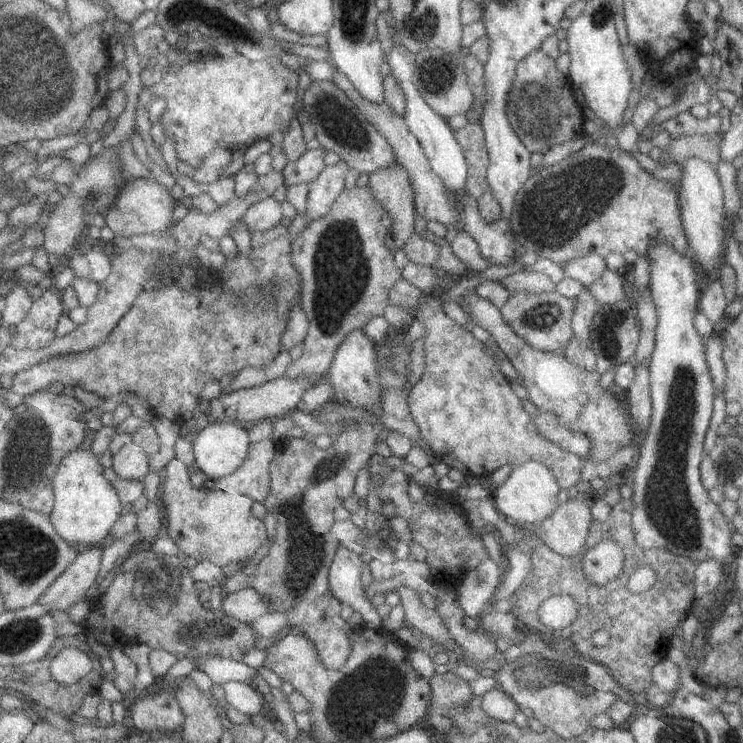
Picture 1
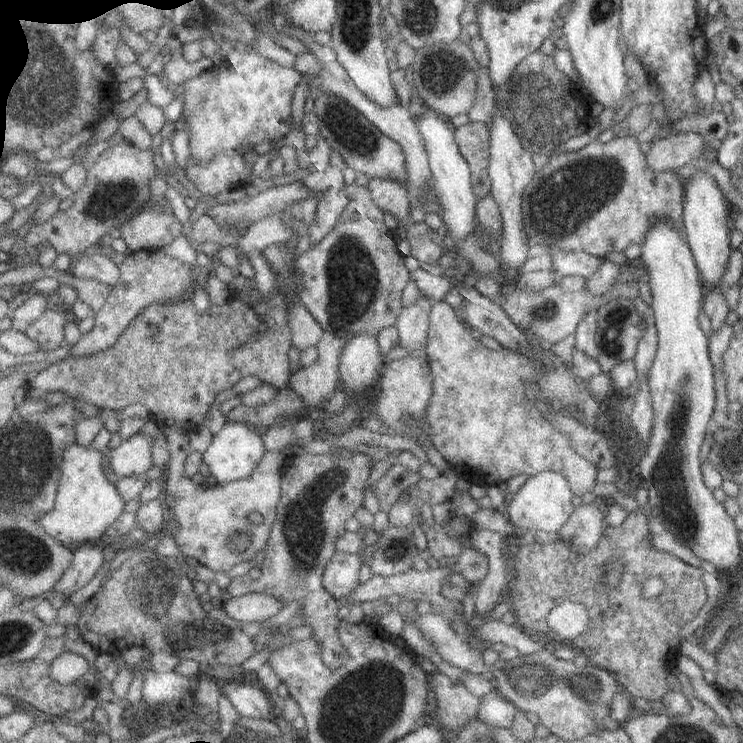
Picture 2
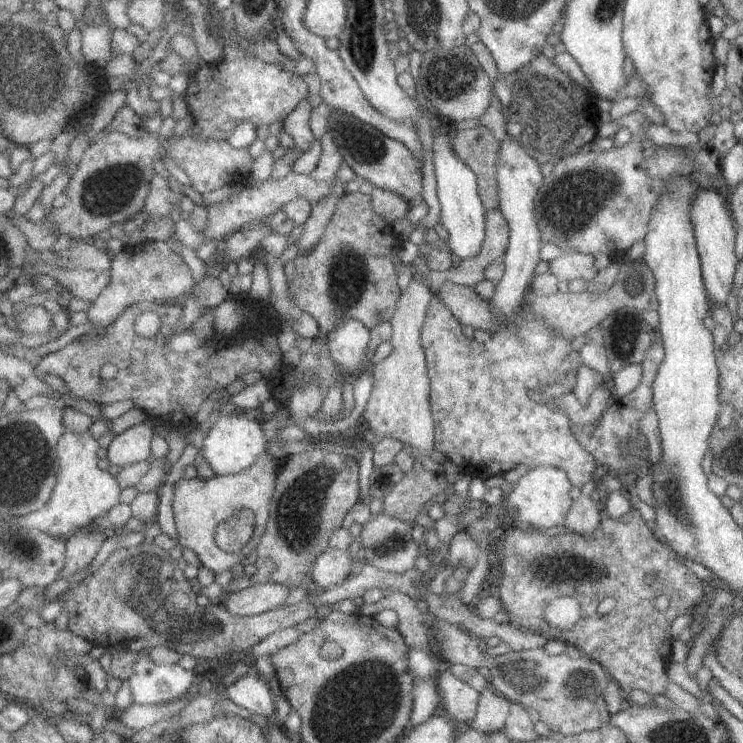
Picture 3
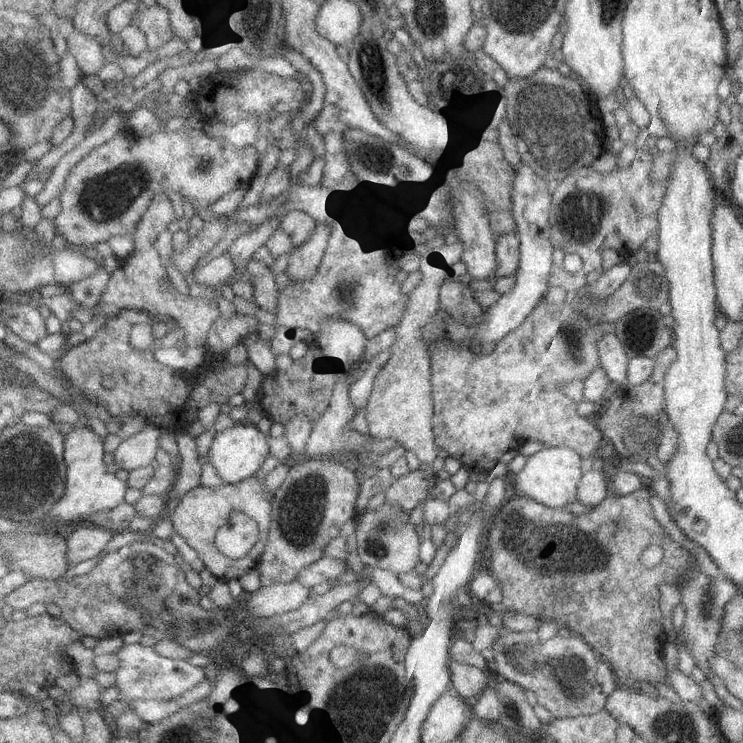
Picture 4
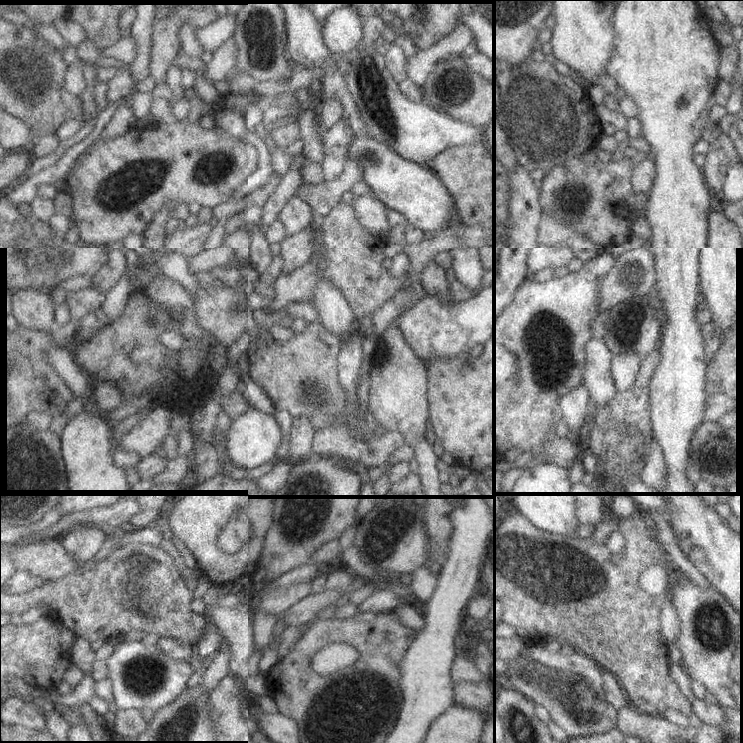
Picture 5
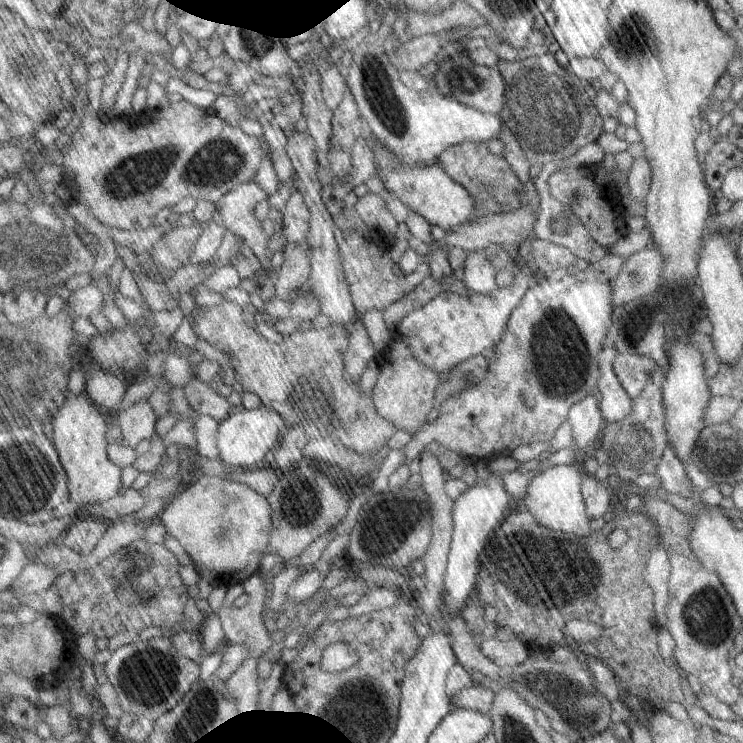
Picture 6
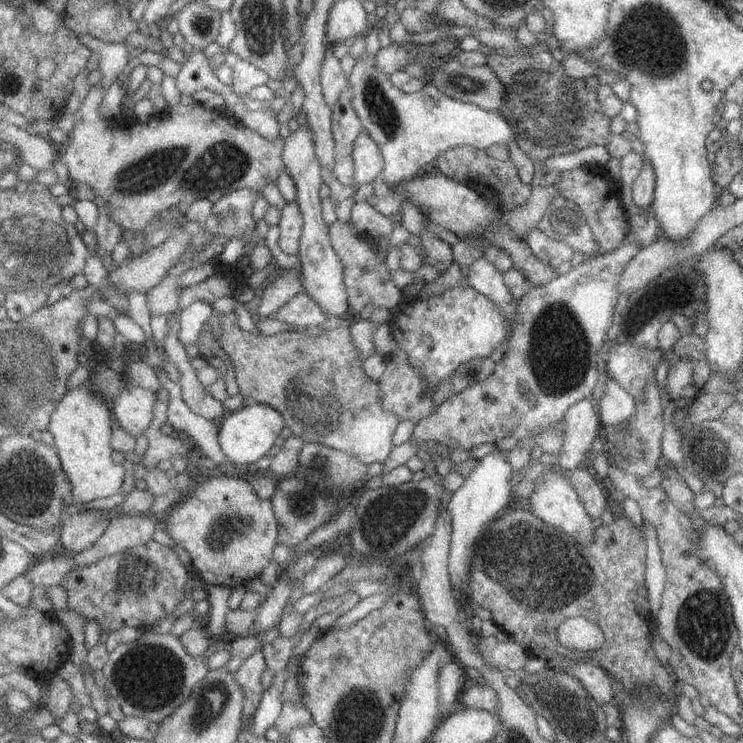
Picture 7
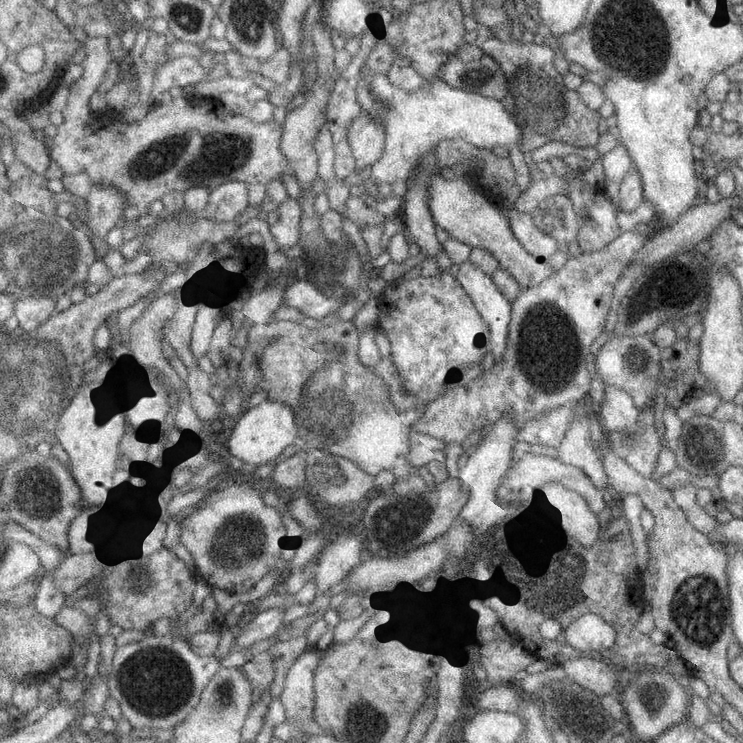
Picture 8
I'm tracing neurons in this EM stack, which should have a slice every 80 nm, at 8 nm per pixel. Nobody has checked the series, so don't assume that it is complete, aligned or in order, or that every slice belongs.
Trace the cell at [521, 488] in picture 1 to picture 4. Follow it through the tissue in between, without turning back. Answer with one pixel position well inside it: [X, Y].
[552, 475]

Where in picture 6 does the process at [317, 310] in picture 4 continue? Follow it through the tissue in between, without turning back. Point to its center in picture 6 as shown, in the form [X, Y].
[369, 267]

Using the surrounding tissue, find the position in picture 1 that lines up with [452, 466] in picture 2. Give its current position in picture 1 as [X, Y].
[441, 458]

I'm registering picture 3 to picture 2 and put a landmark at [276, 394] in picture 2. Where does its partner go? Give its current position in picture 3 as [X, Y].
[271, 389]

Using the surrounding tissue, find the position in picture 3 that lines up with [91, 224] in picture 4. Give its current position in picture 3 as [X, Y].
[98, 215]

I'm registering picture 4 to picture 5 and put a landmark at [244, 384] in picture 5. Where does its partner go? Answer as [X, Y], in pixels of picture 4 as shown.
[228, 404]

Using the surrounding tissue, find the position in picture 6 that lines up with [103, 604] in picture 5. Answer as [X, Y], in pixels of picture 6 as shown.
[106, 604]

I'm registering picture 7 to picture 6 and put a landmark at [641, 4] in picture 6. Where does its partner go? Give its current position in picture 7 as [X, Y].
[653, 4]

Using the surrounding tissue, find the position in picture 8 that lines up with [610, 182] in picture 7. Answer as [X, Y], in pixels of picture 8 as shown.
[597, 178]

